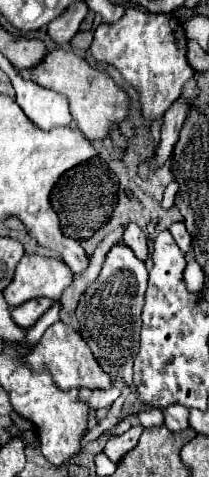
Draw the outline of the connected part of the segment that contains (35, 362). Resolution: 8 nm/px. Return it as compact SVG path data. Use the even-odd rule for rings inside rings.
M57 322L47 328L41 342L35 344L31 354L27 356L27 364L31 366L31 370L47 368L53 374L57 386L61 386L61 390L71 390L71 388L93 388L95 390L95 388L111 386L111 378L101 370L101 366L97 366L97 360L93 358L89 346L83 342L81 334L63 322Z

